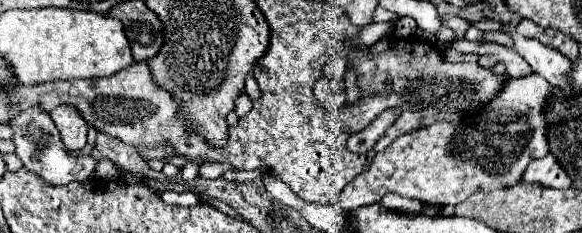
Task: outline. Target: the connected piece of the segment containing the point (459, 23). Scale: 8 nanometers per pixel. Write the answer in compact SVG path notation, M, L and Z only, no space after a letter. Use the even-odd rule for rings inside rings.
M450 18L450 20L444 22L444 24L456 32L456 36L454 36L456 40L462 40L464 34L466 34L466 30L470 28L470 22L466 22L466 20L462 20L462 18Z

